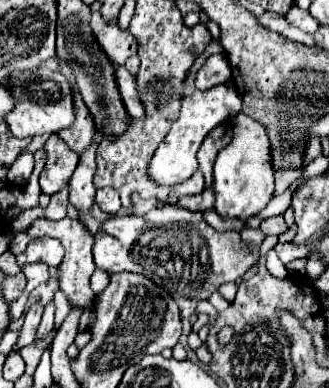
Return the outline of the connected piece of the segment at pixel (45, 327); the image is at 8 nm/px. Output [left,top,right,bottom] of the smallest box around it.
[36,301,54,341]

